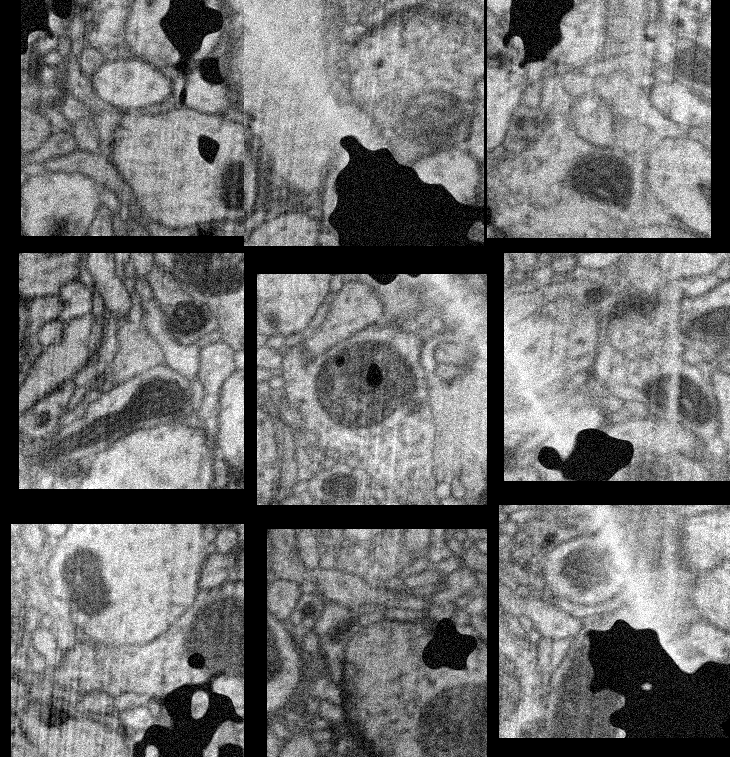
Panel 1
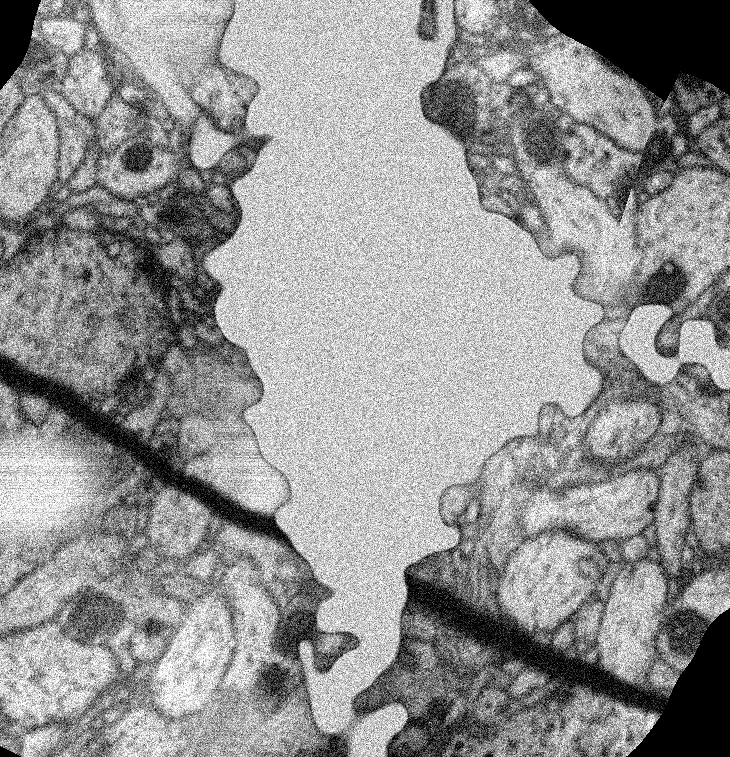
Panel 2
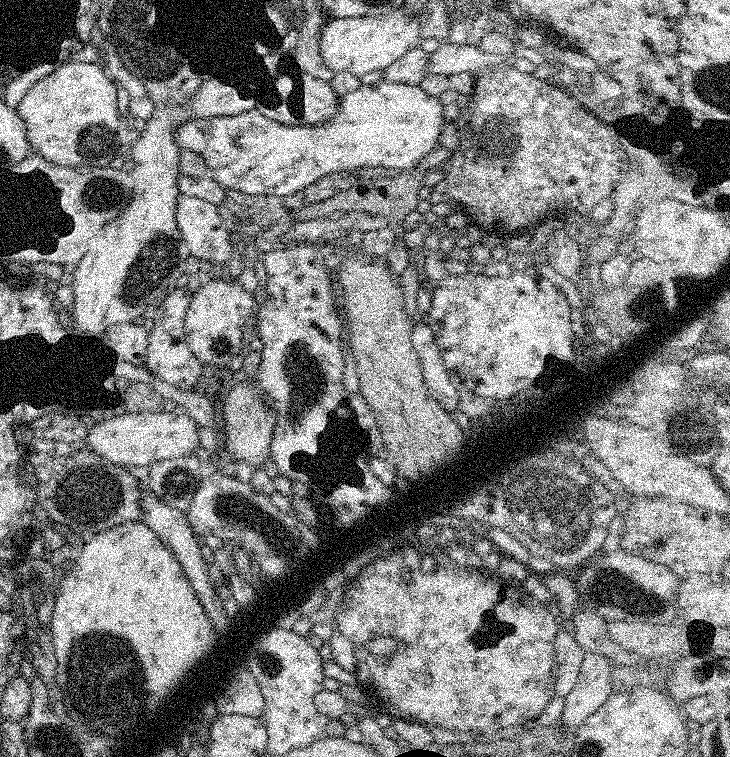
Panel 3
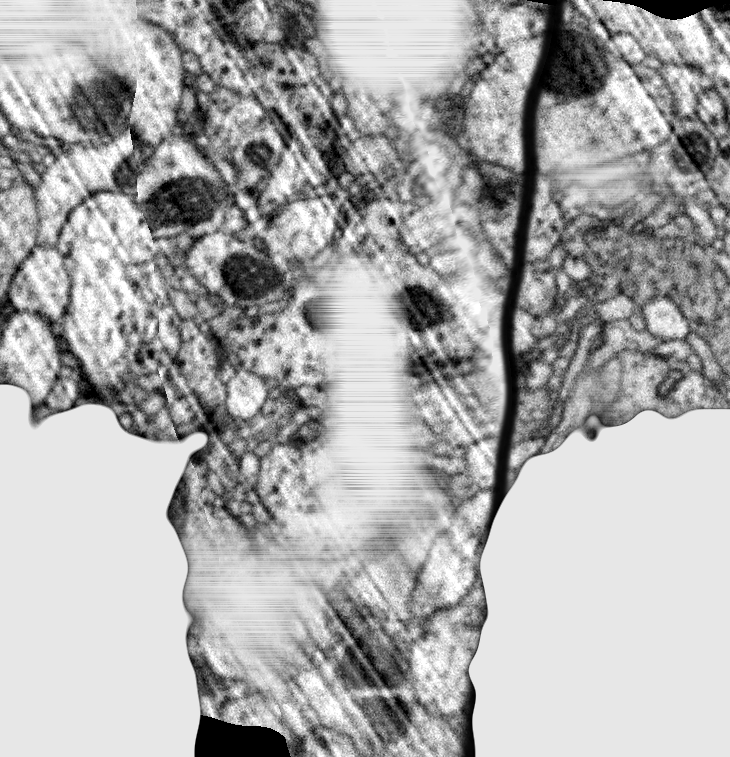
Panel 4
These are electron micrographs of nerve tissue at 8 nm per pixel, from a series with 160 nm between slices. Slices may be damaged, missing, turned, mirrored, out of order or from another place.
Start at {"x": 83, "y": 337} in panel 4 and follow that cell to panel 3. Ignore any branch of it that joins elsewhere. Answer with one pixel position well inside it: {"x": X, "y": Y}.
{"x": 384, "y": 125}

